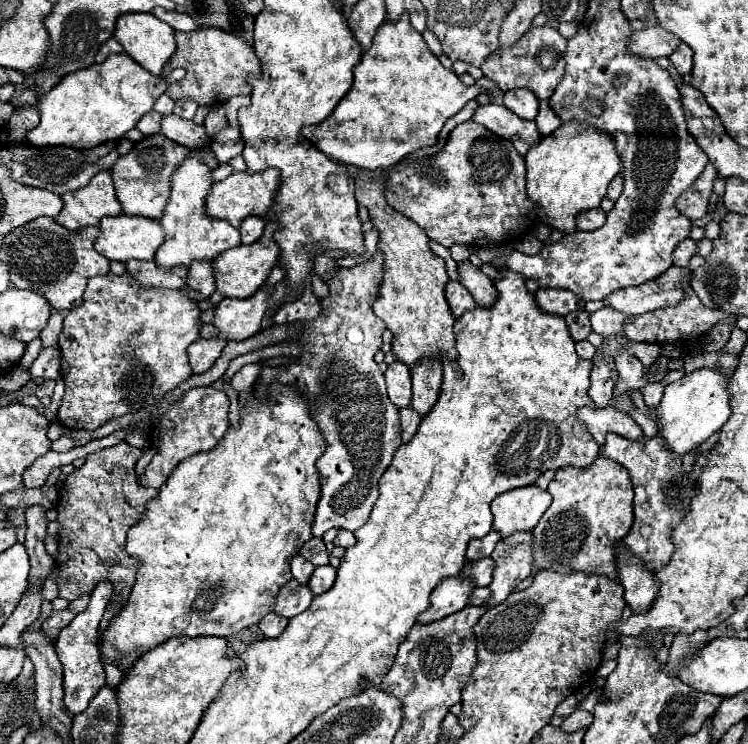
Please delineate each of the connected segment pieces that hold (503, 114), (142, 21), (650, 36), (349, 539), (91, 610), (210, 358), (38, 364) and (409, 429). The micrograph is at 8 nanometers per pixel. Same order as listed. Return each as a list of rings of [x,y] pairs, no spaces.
[[[486,104],[486,106],[478,106],[474,116],[474,122],[482,124],[484,128],[492,130],[494,134],[506,138],[506,140],[524,140],[528,146],[534,146],[540,142],[540,132],[536,128],[534,122],[530,120],[522,120],[516,114],[512,114],[506,106],[498,106],[498,104]]]
[[[122,14],[114,38],[150,74],[160,74],[176,52],[174,30],[154,14]]]
[[[654,26],[634,32],[628,40],[628,50],[644,58],[660,58],[670,56],[678,48],[678,44],[680,44],[678,36],[672,36],[672,32]]]
[[[338,530],[338,536],[334,538],[334,546],[348,548],[348,546],[354,546],[354,544],[356,544],[356,538],[350,530]]]
[[[102,582],[90,596],[90,604],[84,612],[80,612],[62,632],[56,640],[56,654],[64,668],[64,706],[70,716],[76,716],[78,712],[84,712],[88,708],[92,696],[106,684],[100,652],[98,652],[98,624],[104,616],[104,610],[112,598],[112,584]]]
[[[198,338],[188,350],[192,370],[206,372],[220,358],[220,352],[224,346],[226,346],[226,340],[220,340],[220,338],[210,338],[210,340]]]
[[[42,348],[40,356],[34,360],[34,364],[28,370],[32,378],[58,378],[60,376],[60,350],[54,348]]]
[[[410,406],[400,410],[400,424],[402,424],[402,442],[412,440],[412,436],[416,434],[418,426],[420,426],[420,414],[414,412]]]

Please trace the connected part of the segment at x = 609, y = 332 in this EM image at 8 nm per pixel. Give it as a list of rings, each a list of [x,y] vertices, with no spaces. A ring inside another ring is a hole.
[[[602,308],[602,310],[596,310],[594,314],[590,314],[592,330],[602,334],[603,341],[614,334],[622,334],[622,324],[626,320],[628,320],[628,316],[624,316],[622,312],[616,312],[612,308]]]

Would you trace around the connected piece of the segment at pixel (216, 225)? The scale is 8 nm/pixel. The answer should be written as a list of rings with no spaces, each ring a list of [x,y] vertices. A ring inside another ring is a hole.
[[[192,152],[172,174],[172,194],[160,220],[166,232],[166,242],[158,248],[154,258],[160,268],[176,268],[176,266],[190,268],[190,264],[196,260],[212,262],[222,252],[240,244],[240,232],[236,228],[232,228],[226,220],[212,220],[210,216],[204,214],[206,194],[210,192],[212,186],[210,180],[212,168],[208,168],[198,156],[200,152]]]

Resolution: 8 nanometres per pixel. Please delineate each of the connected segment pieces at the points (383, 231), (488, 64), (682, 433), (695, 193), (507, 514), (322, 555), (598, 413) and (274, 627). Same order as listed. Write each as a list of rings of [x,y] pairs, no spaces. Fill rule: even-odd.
[[[358,169],[358,202],[368,208],[374,228],[380,232],[378,248],[384,252],[384,282],[380,286],[376,304],[372,306],[376,316],[380,316],[388,330],[394,334],[392,352],[406,366],[414,368],[420,364],[420,358],[442,360],[442,354],[448,352],[446,346],[454,346],[454,322],[456,318],[450,314],[444,288],[448,282],[448,274],[444,268],[444,260],[438,258],[430,246],[428,236],[420,230],[418,224],[408,220],[404,214],[396,212],[384,198],[384,174],[382,170]]]
[[[530,28],[512,48],[498,48],[492,52],[486,62],[480,66],[484,76],[494,80],[500,90],[512,88],[528,88],[536,94],[538,100],[548,100],[564,76],[564,52],[566,52],[566,38],[558,34],[556,28]]]
[[[702,368],[692,374],[686,374],[678,382],[672,382],[664,388],[664,396],[656,408],[648,408],[642,402],[640,392],[632,392],[632,400],[636,408],[658,422],[660,436],[664,438],[666,446],[676,454],[676,456],[686,456],[688,452],[696,450],[704,440],[708,440],[714,432],[718,432],[724,422],[730,416],[730,406],[728,406],[728,392],[726,392],[728,380],[716,370],[716,368]]]
[[[712,164],[706,166],[706,170],[696,178],[696,182],[682,192],[682,196],[676,200],[676,208],[688,218],[688,220],[698,220],[706,216],[706,206],[708,206],[708,196],[712,194],[712,182],[718,178],[718,172]]]
[[[536,484],[508,490],[492,500],[490,508],[494,514],[492,530],[500,532],[502,538],[508,538],[516,532],[530,532],[542,514],[548,510],[552,496],[546,490],[540,490]]]
[[[310,538],[298,552],[304,560],[312,562],[314,566],[324,566],[328,564],[328,550],[324,546],[322,538]]]
[[[580,408],[578,418],[586,424],[588,432],[594,436],[594,440],[600,446],[604,444],[604,438],[608,432],[620,434],[620,436],[630,438],[630,440],[638,440],[644,436],[642,428],[628,414],[616,412],[612,408],[596,408],[596,410]]]
[[[270,612],[270,614],[266,614],[266,616],[260,620],[258,628],[260,628],[260,632],[262,632],[266,638],[276,638],[276,636],[280,636],[280,634],[284,632],[286,624],[288,624],[286,618]]]

